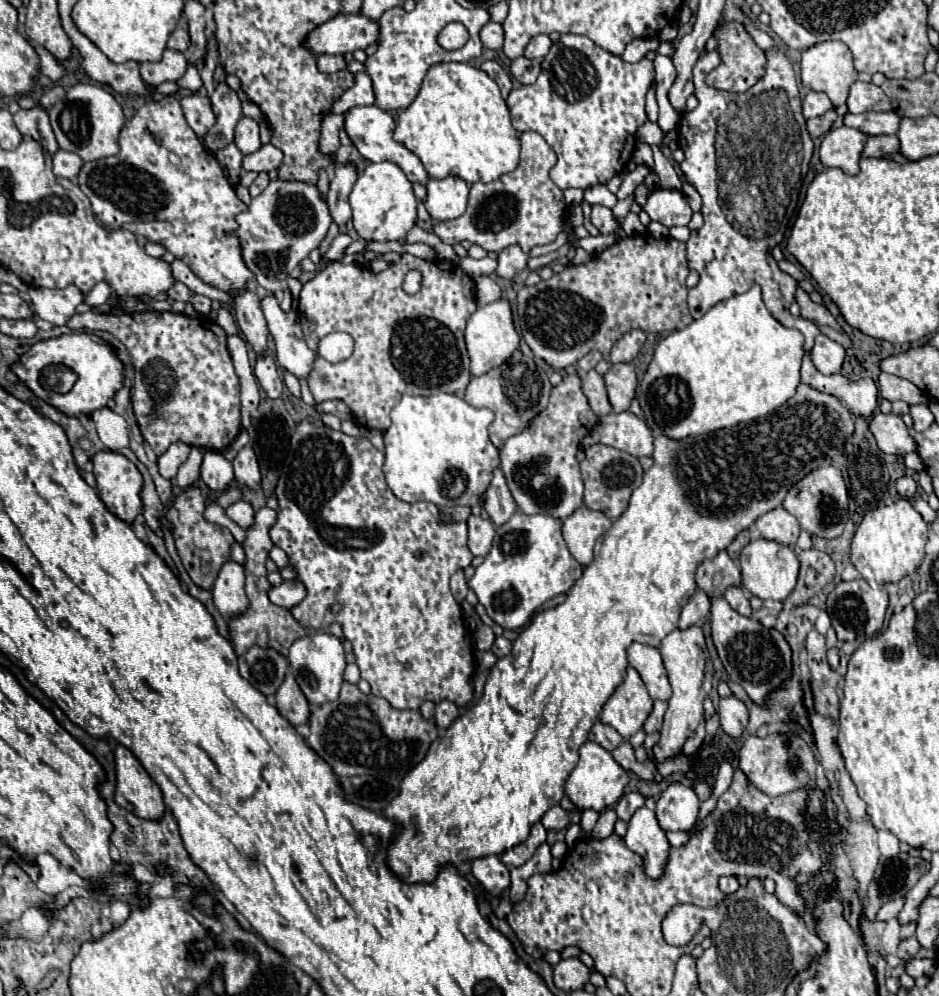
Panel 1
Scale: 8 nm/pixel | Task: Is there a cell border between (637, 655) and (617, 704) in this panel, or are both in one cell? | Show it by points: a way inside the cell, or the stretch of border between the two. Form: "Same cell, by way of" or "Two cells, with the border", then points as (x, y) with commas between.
Two cells, with the border (628, 665), (638, 671), (648, 690), (648, 695), (653, 700)

